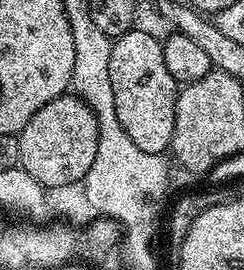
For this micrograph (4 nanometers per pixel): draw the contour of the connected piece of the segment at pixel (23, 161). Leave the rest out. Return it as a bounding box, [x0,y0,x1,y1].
[17,94,99,190]

